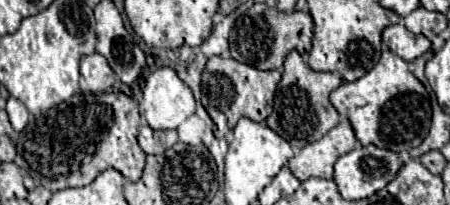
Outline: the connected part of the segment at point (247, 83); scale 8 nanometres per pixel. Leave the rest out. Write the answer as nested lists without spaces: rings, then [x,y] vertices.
[[[219,56],[209,58],[201,76],[201,90],[203,90],[201,102],[215,124],[213,134],[217,138],[225,138],[225,134],[231,132],[239,122],[239,118],[243,116],[247,116],[253,122],[265,122],[265,118],[273,110],[273,96],[275,96],[279,78],[281,74],[277,70],[263,72],[253,66],[241,64],[233,58],[227,58],[227,60]]]

